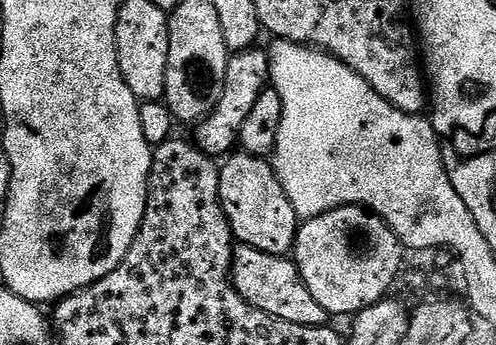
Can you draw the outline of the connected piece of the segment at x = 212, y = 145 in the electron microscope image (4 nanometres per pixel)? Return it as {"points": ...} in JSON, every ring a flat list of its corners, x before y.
{"points":[[246,49,230,54,223,97,218,101,217,108,195,127,197,131,195,142,203,153,214,157,228,156,234,150,233,142,239,139,241,123,247,121,255,101,259,101,262,91,266,90,269,78,269,56,264,50,257,50]]}

